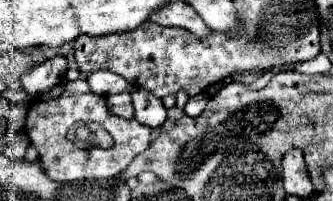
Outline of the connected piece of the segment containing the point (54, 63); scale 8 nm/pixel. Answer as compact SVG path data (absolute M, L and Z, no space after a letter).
M54 56L38 66L32 68L32 72L22 76L22 86L24 90L36 98L48 90L52 90L58 84L58 76L62 78L62 72L66 72L68 60L66 56Z

